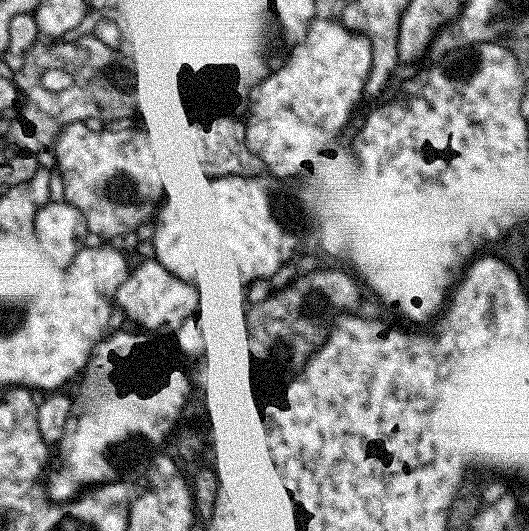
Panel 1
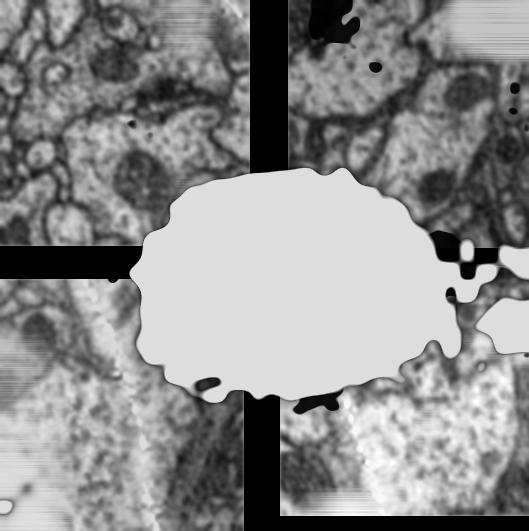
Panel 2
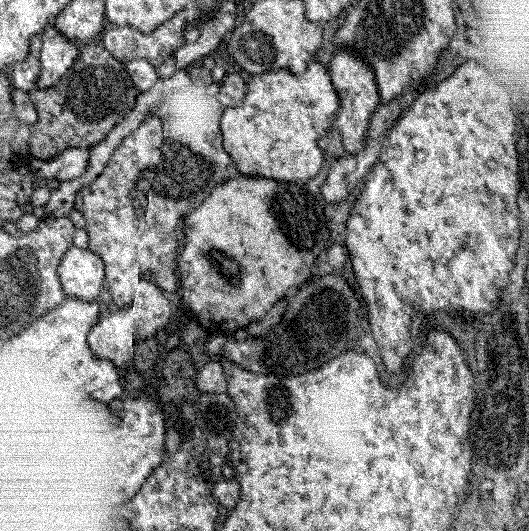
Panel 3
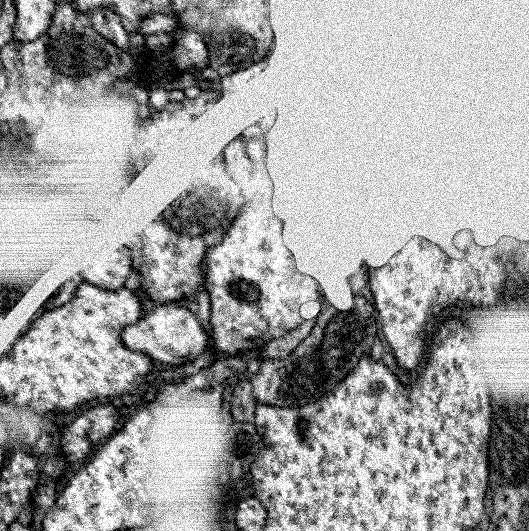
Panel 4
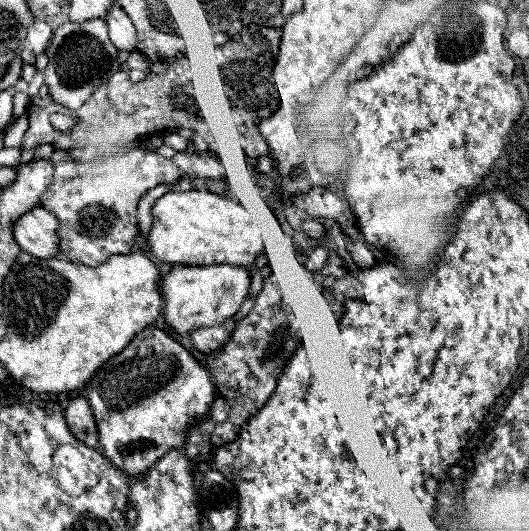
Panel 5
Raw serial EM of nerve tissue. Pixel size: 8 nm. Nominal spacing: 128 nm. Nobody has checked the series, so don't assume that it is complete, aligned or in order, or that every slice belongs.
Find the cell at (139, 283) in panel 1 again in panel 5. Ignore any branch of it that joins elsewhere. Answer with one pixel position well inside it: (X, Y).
(195, 297)

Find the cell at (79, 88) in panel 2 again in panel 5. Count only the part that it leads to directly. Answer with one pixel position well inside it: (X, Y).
(238, 90)

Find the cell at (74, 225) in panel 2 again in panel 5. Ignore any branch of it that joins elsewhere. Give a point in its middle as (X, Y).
(36, 234)

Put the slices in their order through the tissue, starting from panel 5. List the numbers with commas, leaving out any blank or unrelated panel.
5, 1, 2, 4, 3

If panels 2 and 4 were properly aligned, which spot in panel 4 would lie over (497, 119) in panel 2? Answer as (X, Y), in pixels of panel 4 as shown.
(234, 410)

